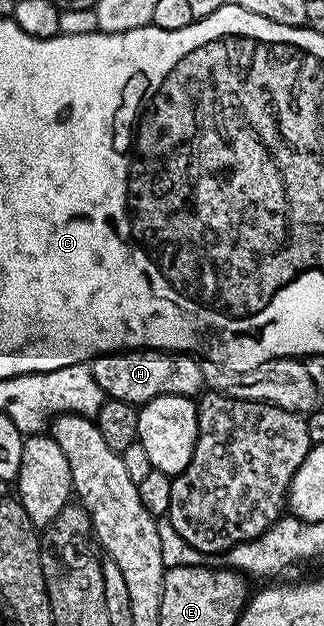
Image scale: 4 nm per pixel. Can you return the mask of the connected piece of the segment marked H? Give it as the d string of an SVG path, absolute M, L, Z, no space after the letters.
M132 348L122 352L98 354L91 359L89 365L93 380L97 380L108 399L142 404L157 396L185 396L194 399L204 389L203 370L198 361L200 362L198 357L187 352Z

